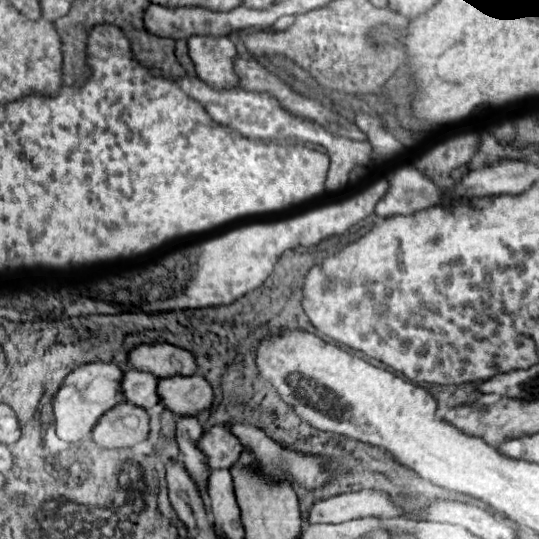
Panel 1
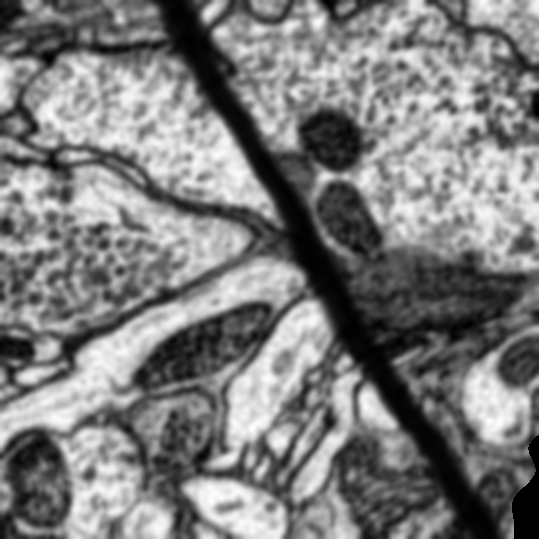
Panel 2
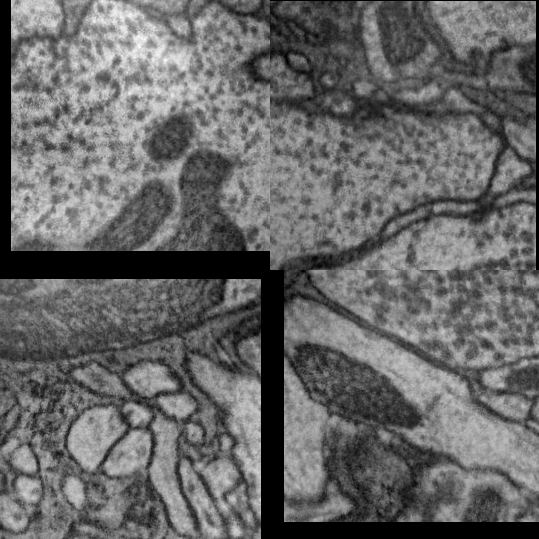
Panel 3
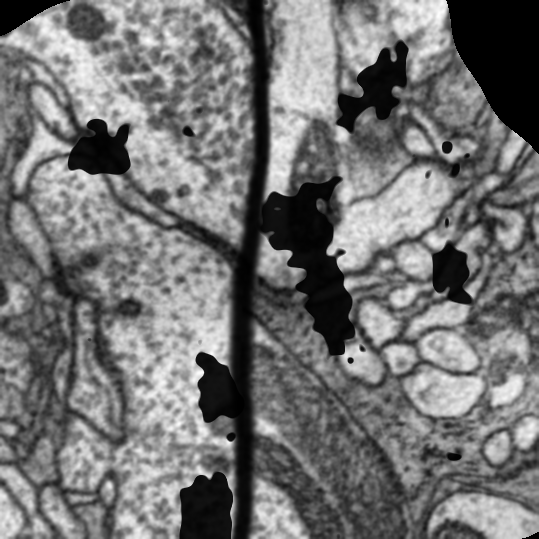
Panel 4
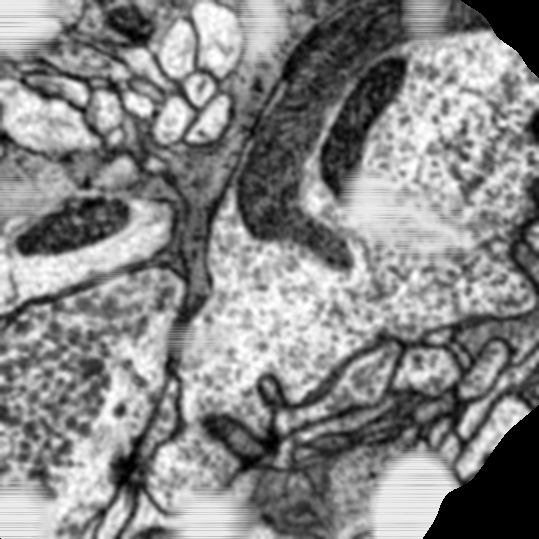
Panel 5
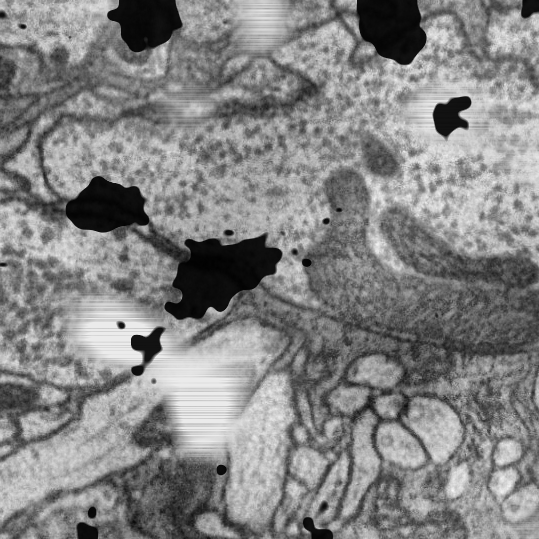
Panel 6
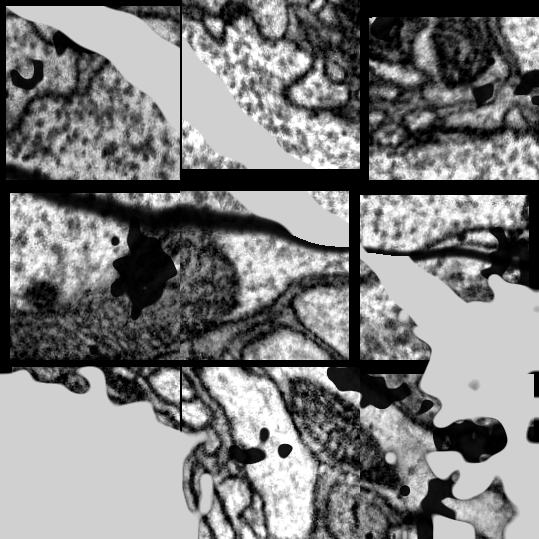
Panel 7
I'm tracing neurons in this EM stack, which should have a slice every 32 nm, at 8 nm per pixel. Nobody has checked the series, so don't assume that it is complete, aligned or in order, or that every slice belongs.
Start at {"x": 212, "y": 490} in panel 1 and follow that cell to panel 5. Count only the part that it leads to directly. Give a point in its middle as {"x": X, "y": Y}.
{"x": 76, "y": 91}

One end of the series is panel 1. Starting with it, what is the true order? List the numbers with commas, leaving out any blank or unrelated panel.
1, 5, 4, 6, 3, 7, 2

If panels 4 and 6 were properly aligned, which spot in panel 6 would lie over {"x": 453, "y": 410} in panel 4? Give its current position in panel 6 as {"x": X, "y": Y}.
{"x": 455, "y": 428}

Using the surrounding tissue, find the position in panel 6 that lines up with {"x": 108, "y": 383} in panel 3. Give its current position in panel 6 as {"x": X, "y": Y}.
{"x": 421, "y": 374}

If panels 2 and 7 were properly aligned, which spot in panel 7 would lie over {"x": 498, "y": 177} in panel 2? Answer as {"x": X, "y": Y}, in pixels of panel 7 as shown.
{"x": 24, "y": 202}

